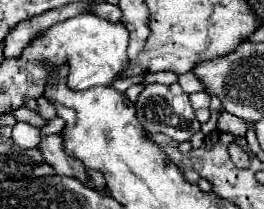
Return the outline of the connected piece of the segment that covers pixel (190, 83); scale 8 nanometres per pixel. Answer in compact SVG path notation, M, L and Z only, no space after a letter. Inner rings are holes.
M188 72L188 74L180 74L178 76L178 84L182 86L182 90L186 92L186 94L190 94L190 92L200 92L204 86L200 86L200 80L196 80L196 76L192 74L192 72Z

